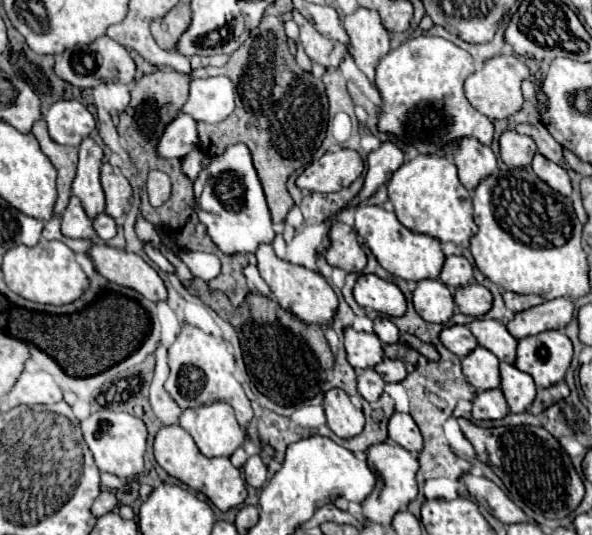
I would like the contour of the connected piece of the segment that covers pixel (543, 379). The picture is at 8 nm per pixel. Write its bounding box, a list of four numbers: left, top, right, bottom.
[515,330,571,388]

